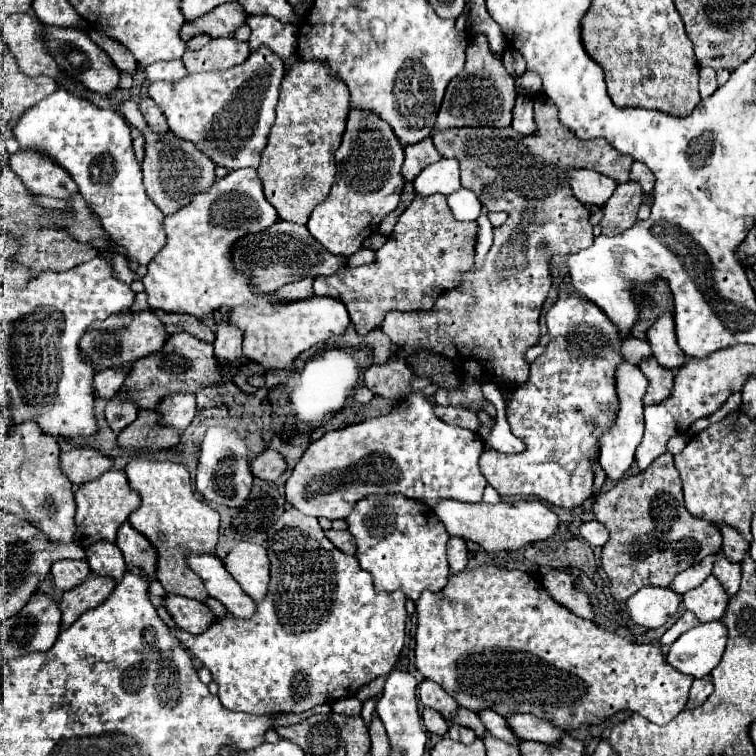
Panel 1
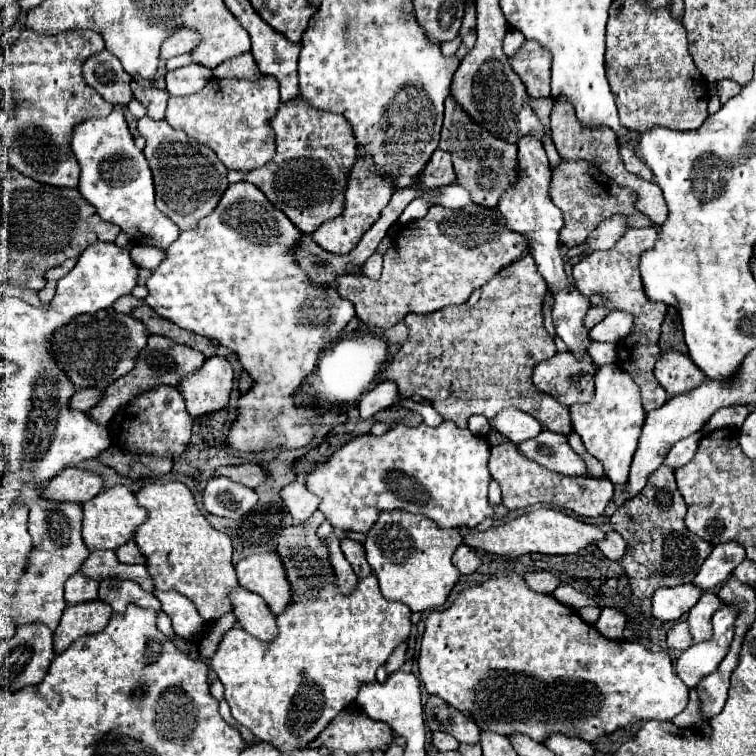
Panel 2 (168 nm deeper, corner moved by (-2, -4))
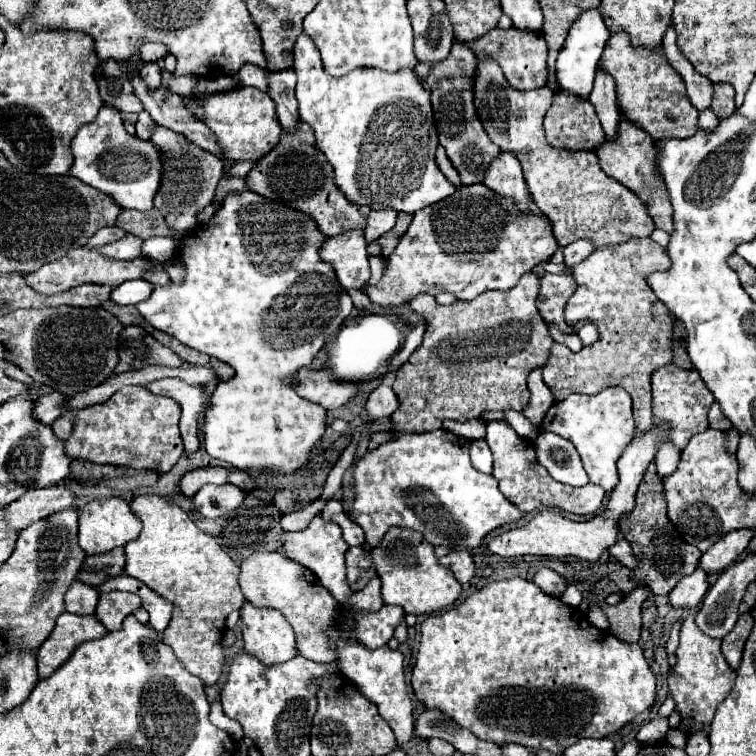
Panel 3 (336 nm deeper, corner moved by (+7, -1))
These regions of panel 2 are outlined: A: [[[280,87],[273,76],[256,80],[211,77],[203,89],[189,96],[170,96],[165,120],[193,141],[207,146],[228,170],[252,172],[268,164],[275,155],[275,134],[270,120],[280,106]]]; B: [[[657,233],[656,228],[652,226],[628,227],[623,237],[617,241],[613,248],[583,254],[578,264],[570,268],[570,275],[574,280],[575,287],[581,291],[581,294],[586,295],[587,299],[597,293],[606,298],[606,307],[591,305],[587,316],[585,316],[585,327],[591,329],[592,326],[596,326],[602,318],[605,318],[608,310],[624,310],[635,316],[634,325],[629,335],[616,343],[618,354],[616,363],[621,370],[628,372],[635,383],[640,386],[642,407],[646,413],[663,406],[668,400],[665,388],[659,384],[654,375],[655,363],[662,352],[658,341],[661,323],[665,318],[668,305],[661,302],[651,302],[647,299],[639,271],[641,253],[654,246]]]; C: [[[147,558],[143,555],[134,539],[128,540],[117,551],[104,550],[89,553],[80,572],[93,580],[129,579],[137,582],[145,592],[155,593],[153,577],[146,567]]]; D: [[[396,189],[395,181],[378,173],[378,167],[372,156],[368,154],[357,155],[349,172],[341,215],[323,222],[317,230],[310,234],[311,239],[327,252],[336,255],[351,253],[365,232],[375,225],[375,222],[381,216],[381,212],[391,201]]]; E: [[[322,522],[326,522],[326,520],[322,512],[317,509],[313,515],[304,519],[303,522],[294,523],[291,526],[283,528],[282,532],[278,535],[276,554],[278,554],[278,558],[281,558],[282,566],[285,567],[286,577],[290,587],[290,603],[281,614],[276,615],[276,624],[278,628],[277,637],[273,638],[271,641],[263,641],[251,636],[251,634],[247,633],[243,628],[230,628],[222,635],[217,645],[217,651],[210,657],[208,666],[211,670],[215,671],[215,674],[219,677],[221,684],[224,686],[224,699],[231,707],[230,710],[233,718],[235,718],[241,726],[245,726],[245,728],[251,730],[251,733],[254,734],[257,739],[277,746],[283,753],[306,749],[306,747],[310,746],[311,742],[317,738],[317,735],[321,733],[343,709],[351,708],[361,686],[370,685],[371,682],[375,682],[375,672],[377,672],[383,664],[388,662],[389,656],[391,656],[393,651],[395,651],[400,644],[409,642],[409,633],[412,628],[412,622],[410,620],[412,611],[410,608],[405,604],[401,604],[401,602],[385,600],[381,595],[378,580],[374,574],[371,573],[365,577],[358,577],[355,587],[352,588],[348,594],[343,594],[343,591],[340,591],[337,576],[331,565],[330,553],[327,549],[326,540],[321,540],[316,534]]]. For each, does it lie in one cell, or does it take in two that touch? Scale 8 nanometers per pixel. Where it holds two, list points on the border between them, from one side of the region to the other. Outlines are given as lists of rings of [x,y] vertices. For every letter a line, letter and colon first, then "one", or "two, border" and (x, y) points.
A: one
B: one
C: two, border (116, 551), (117, 559), (123, 563), (145, 565)
D: one
E: one

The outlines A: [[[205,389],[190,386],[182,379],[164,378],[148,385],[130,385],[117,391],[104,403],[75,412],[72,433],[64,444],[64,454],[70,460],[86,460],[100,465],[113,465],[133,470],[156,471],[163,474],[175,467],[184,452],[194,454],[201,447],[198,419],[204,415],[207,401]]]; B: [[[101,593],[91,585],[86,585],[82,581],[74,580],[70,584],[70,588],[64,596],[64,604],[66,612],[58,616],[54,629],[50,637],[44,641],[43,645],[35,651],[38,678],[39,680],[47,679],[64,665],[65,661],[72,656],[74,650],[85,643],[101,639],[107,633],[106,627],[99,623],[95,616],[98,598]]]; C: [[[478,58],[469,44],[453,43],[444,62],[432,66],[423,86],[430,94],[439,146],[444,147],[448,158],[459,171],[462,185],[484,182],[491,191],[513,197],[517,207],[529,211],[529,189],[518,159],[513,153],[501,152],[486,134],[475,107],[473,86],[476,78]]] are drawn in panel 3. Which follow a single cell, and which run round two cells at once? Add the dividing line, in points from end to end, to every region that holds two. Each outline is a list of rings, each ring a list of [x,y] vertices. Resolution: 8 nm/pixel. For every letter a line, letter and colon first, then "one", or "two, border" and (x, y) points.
A: two, border (144, 388), (155, 394), (169, 396), (179, 406), (181, 412), (178, 430), (185, 451)
B: two, border (66, 612), (80, 614), (94, 615)
C: two, border (500, 152), (489, 163), (484, 172), (483, 181)

